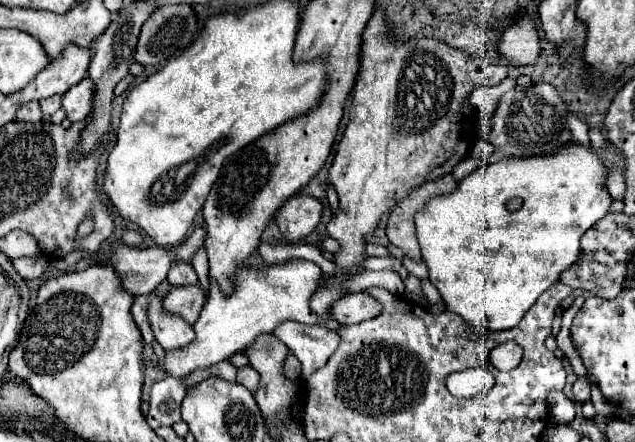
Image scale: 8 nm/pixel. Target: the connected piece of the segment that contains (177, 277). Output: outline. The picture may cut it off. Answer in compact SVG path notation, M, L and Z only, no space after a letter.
M176 261L172 264L167 279L172 286L194 285L198 283L198 277L193 267L183 261Z

